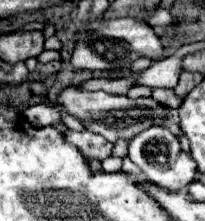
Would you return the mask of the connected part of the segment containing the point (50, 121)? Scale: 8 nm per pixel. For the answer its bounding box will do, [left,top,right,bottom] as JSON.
[24,104,62,128]

